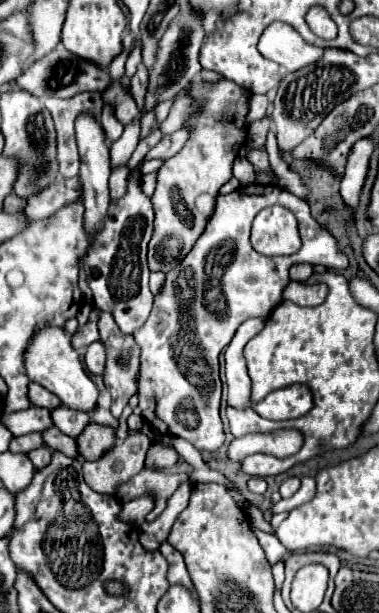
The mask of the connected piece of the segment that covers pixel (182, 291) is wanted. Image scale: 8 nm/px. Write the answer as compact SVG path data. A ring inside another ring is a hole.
M251 184L241 186L235 192L217 196L217 208L207 222L203 236L197 240L193 250L181 260L179 266L167 272L165 282L155 294L153 310L147 322L133 334L135 342L141 348L141 376L139 376L139 408L141 412L147 410L147 400L155 404L155 416L165 424L157 430L163 434L179 436L183 440L193 442L197 450L219 450L225 442L223 422L219 418L219 402L221 402L221 380L219 380L219 354L231 342L235 330L249 318L255 316L269 316L273 308L283 300L283 290L290 282L289 269L297 262L309 262L313 266L321 264L327 268L343 270L347 268L347 256L339 252L335 238L325 232L309 214L307 202L293 196L291 192L275 186L275 184ZM281 204L295 212L299 220L299 236L301 248L297 254L291 256L263 256L255 252L249 242L249 230L253 218L267 206ZM181 300L191 300L189 306L183 306Z

